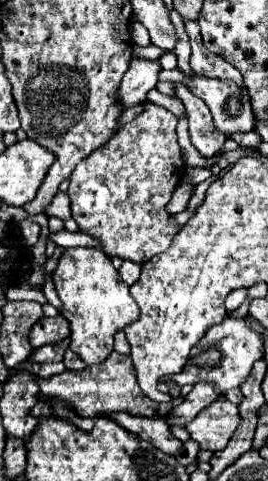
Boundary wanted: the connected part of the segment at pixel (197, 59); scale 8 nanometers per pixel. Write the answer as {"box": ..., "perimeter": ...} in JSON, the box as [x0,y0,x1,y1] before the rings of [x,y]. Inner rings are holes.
{"box":[186,21,244,89],"perimeter":[[[186,21],[186,33],[190,37],[190,45],[192,45],[192,57],[190,57],[190,69],[198,75],[204,77],[216,77],[216,79],[228,79],[236,85],[240,85],[240,89],[244,87],[244,79],[242,73],[238,73],[228,61],[224,61],[218,55],[212,55],[210,51],[206,51],[206,47],[202,45],[200,39],[200,29],[196,21]]]}

